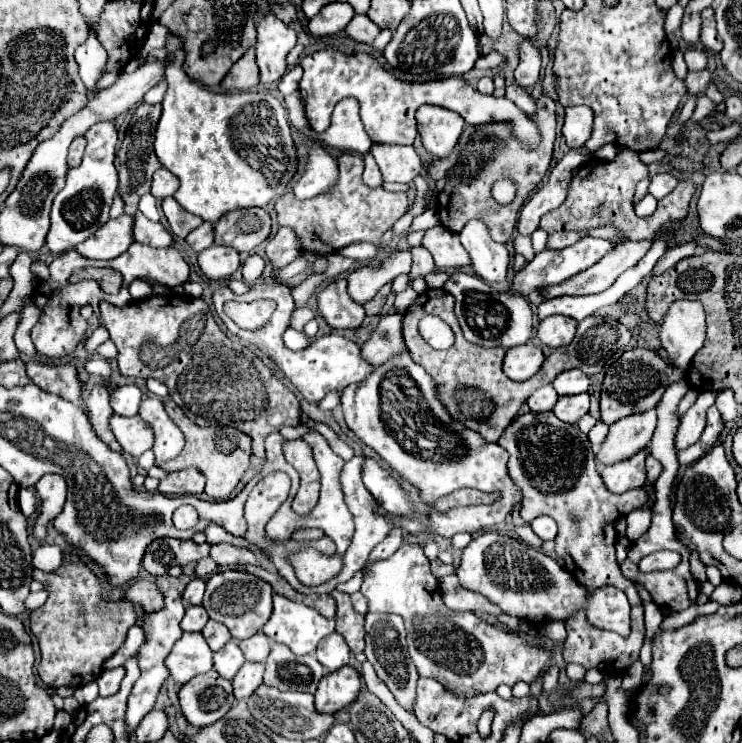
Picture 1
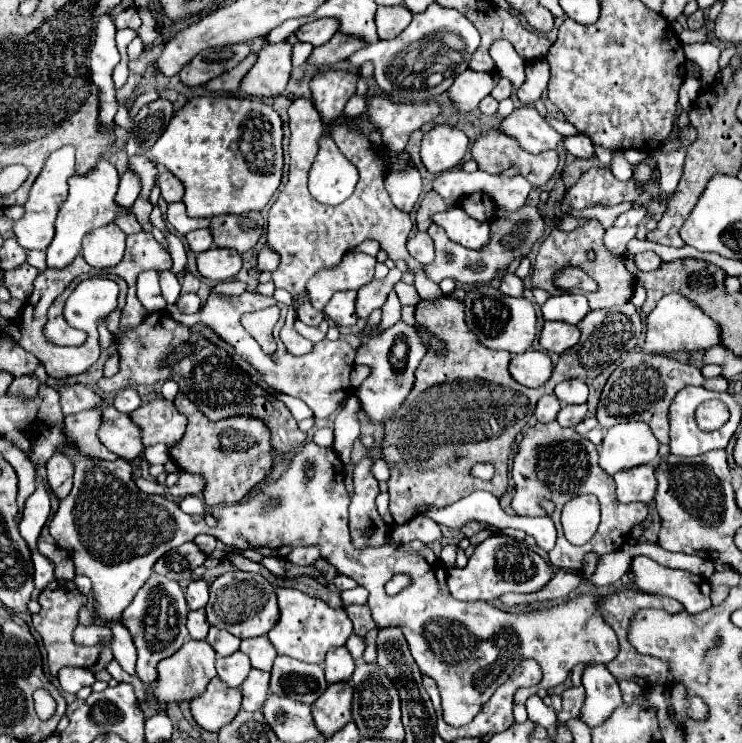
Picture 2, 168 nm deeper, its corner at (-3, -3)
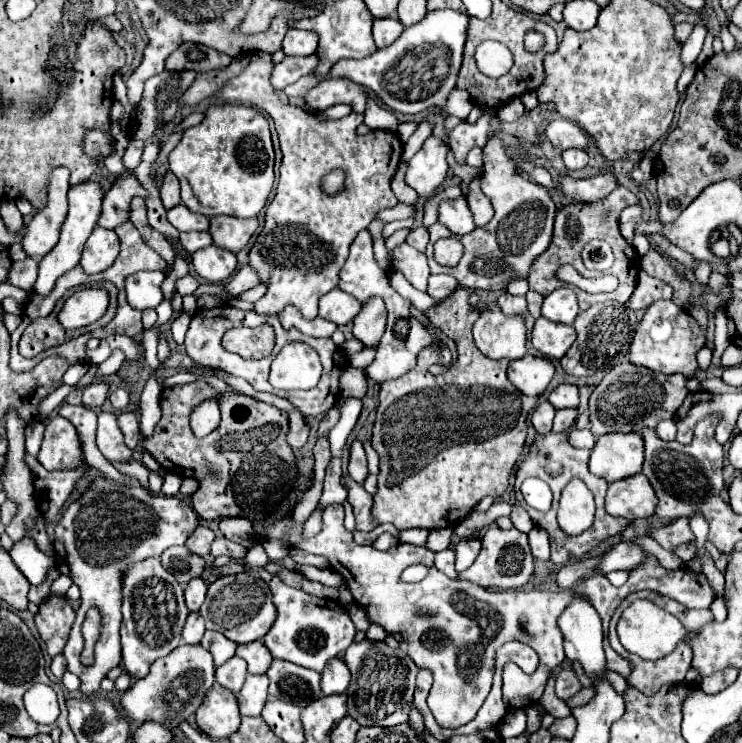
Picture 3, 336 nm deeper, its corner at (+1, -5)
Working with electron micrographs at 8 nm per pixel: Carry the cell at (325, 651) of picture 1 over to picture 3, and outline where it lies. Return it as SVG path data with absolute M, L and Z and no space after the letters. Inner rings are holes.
M332 658L328 666L322 672L322 692L328 694L342 694L348 688L350 682L350 670L344 666L344 660Z

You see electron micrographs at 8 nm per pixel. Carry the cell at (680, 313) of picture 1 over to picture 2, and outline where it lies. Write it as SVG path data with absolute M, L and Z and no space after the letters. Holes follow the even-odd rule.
M666 294L658 306L646 316L646 336L642 344L642 352L646 354L672 354L672 352L692 352L692 350L708 350L720 344L720 326L704 316L700 308L696 308L690 300L684 300L680 294Z

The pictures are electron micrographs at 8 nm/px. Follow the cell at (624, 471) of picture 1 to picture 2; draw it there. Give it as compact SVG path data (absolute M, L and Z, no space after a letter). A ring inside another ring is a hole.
M648 464L618 472L614 476L614 482L616 482L616 496L624 504L630 502L650 504L654 500L656 478L654 478L654 468Z

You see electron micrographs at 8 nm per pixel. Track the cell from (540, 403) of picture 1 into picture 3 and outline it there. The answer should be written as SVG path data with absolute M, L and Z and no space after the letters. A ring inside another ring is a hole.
M544 400L544 402L534 410L534 414L532 414L532 426L536 428L536 432L540 432L540 434L550 432L550 430L552 430L550 424L552 424L552 420L554 420L554 414L556 414L556 408L554 408L550 402Z

